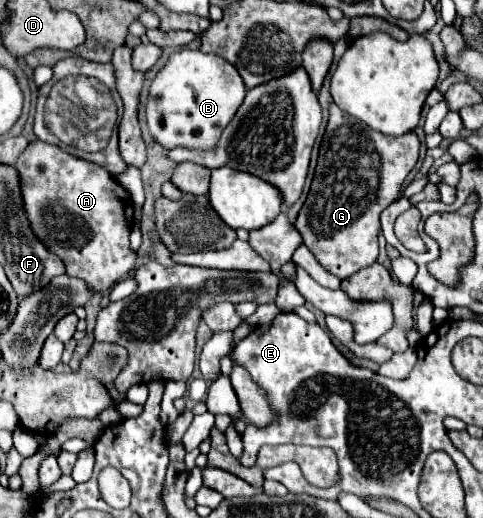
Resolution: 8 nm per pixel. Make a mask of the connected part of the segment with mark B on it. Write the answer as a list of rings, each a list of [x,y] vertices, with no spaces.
[[[179,50],[155,76],[147,98],[147,124],[153,138],[165,146],[187,146],[209,150],[217,144],[237,106],[245,98],[245,84],[229,62],[201,50]]]

